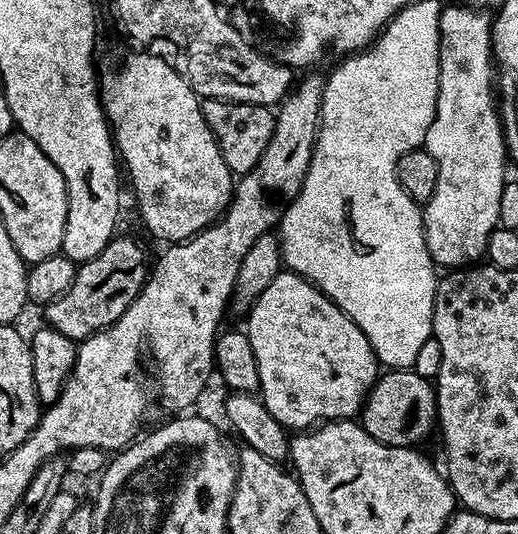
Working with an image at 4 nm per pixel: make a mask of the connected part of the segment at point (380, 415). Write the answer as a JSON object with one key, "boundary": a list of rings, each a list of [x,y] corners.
{"boundary":[[[413,369],[383,371],[362,404],[360,423],[366,433],[393,448],[415,447],[437,423],[437,389]]]}

